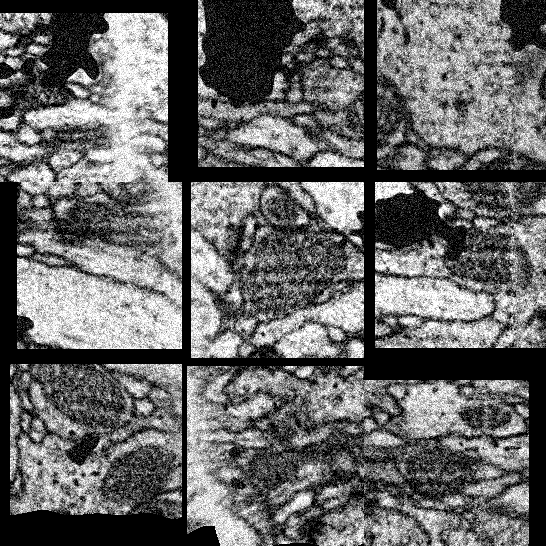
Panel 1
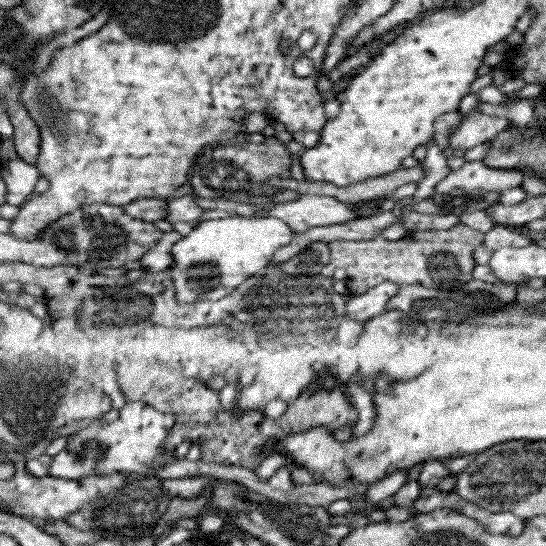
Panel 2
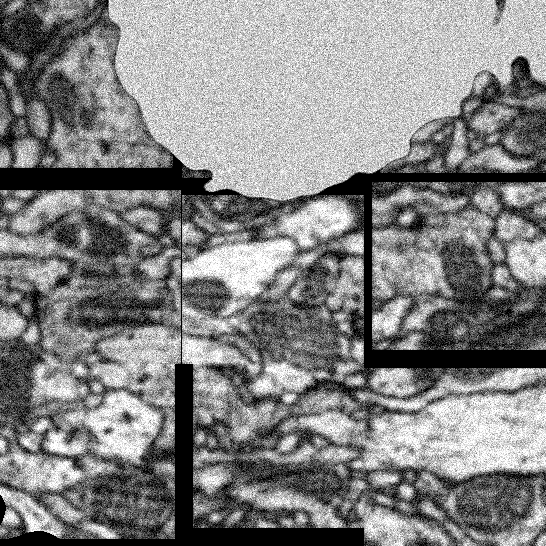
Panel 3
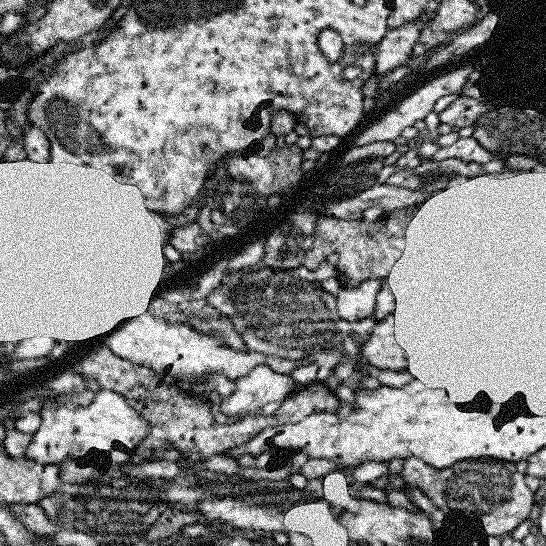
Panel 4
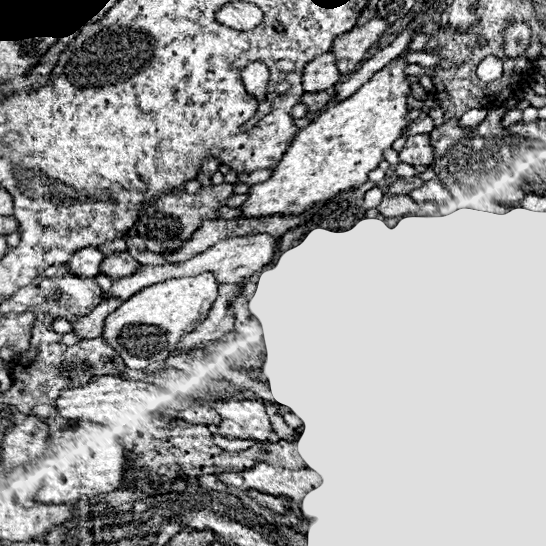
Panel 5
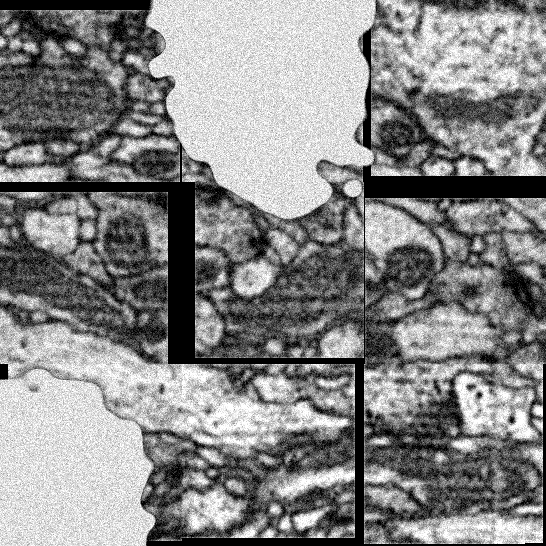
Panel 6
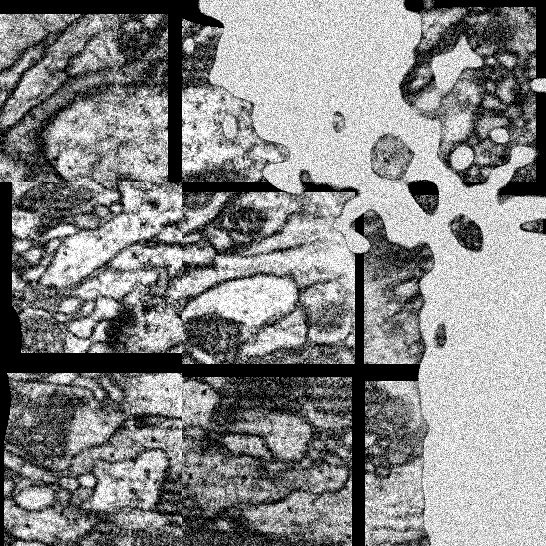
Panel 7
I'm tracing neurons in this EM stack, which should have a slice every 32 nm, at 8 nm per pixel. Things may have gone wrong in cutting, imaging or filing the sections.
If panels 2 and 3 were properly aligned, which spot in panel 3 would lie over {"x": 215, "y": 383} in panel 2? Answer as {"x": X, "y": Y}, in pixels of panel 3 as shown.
{"x": 224, "y": 369}

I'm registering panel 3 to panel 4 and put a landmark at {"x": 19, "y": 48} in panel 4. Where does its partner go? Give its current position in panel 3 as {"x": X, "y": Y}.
{"x": 25, "y": 26}

